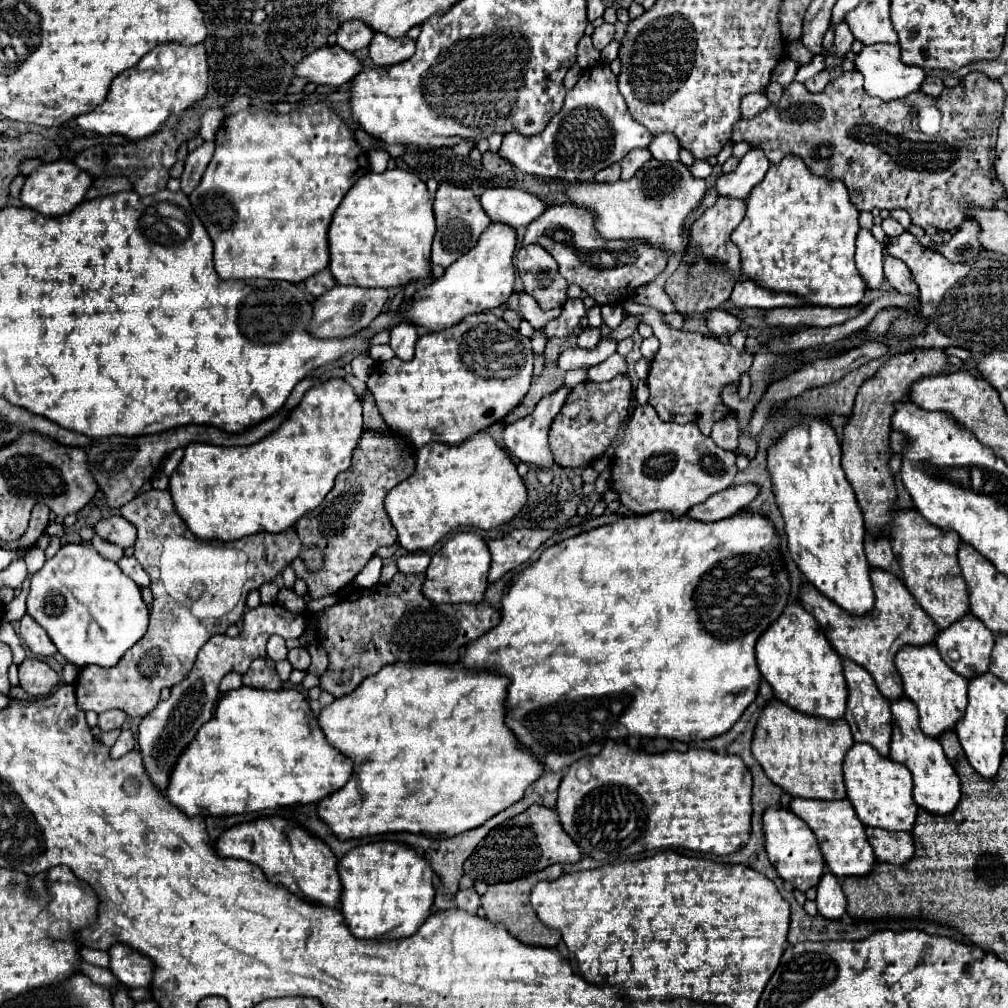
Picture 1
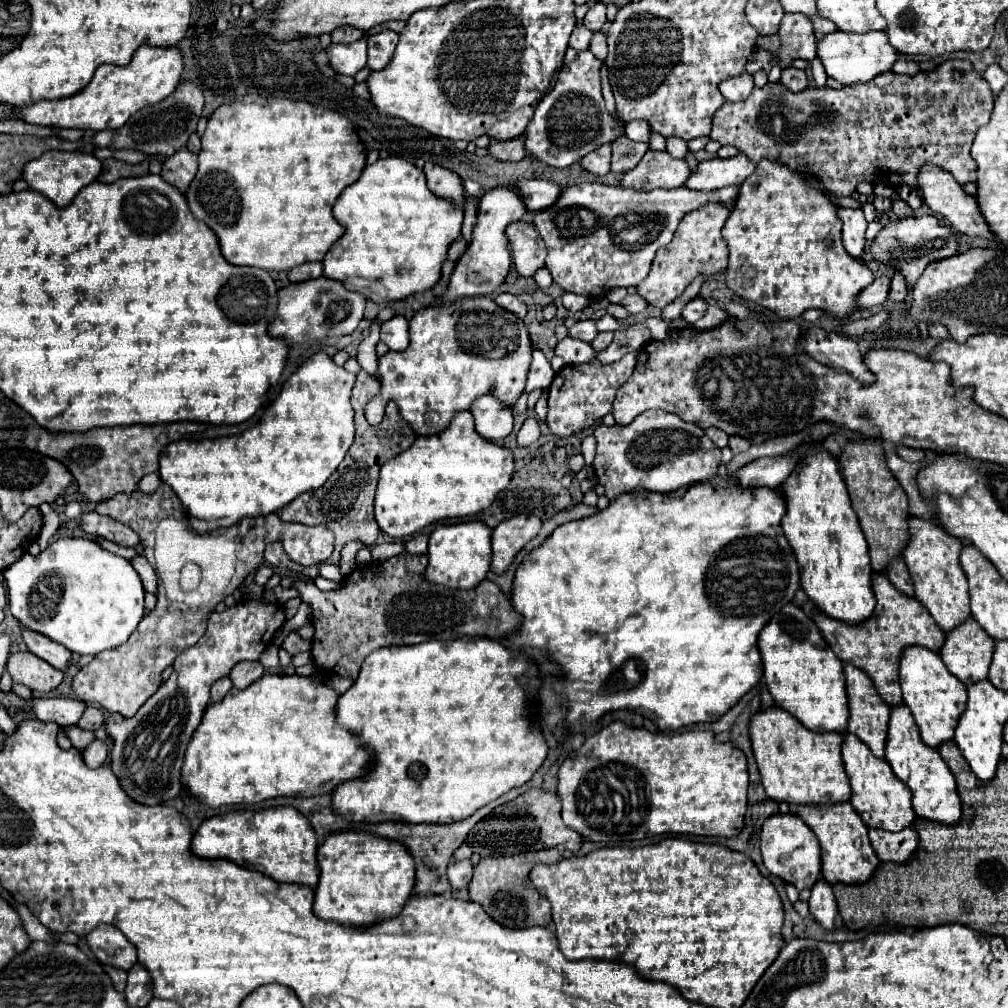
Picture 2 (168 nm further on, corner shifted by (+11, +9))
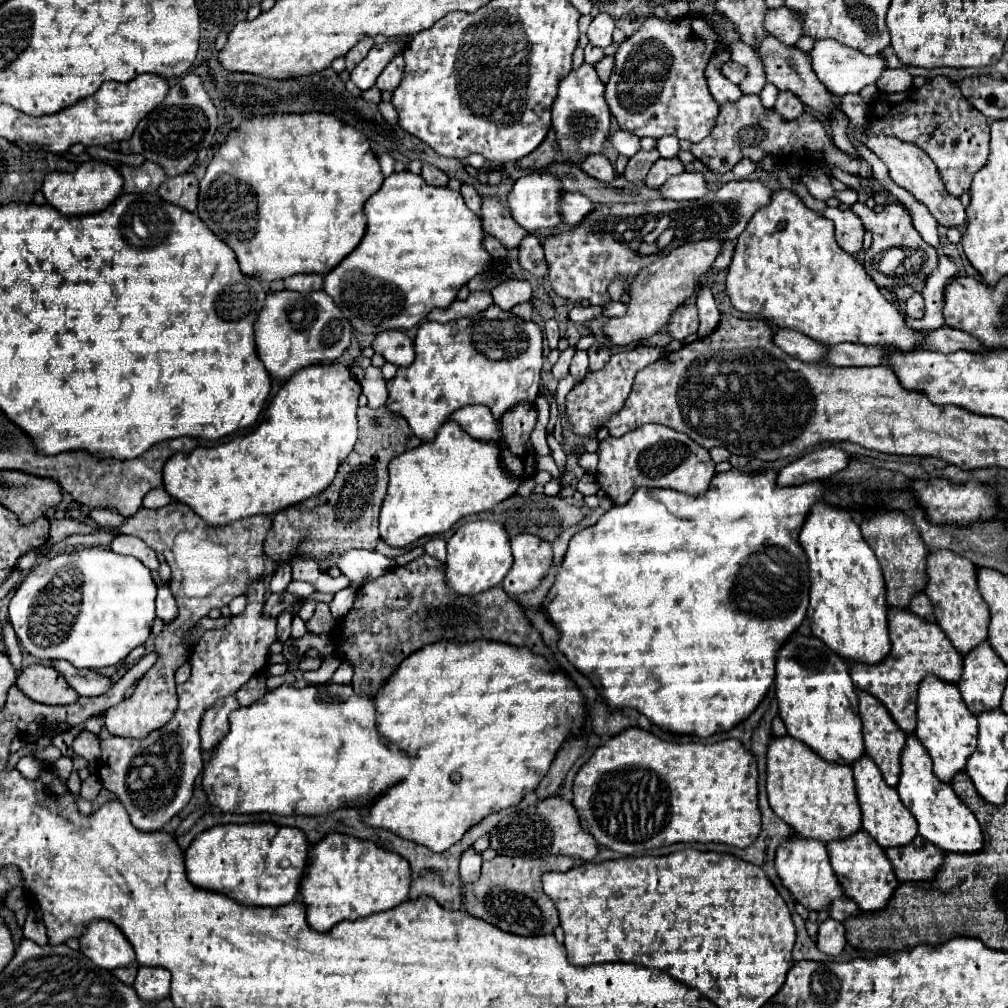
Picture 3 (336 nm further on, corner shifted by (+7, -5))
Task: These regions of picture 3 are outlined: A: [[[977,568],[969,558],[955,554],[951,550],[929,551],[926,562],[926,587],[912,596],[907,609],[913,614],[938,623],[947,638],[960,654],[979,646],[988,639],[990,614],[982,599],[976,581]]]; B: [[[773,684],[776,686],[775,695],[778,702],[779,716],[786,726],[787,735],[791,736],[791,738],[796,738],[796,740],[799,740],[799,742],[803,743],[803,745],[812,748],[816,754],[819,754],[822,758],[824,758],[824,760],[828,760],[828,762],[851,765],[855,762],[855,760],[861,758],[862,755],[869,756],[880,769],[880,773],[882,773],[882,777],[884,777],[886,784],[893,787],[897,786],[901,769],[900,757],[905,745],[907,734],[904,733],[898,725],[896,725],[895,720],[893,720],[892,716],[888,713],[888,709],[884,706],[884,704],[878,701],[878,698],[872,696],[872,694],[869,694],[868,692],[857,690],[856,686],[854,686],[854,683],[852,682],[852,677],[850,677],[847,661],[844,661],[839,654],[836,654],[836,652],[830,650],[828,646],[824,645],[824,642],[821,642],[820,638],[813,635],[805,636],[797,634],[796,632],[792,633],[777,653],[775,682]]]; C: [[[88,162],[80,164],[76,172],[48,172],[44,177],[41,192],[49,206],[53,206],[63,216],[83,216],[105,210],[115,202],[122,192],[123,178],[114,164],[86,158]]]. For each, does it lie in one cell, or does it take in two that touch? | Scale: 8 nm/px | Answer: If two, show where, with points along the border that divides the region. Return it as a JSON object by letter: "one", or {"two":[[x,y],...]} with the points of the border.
{"A":{"two":[[923,590],[931,603],[935,621]]},"B":{"two":[[859,691],[856,697],[865,754]]},"C":"one"}

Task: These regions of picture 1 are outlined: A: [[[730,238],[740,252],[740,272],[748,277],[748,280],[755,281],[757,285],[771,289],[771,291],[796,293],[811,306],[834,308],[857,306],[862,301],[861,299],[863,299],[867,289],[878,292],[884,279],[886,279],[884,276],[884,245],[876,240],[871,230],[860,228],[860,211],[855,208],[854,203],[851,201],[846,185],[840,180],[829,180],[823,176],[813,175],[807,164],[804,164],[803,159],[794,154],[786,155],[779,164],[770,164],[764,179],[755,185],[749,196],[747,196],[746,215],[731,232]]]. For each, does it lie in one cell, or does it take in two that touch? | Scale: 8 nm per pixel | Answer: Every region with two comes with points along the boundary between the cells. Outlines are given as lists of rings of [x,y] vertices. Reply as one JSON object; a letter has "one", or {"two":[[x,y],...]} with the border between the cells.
{"A":{"two":[[860,228],[855,237],[854,263],[868,288]]}}

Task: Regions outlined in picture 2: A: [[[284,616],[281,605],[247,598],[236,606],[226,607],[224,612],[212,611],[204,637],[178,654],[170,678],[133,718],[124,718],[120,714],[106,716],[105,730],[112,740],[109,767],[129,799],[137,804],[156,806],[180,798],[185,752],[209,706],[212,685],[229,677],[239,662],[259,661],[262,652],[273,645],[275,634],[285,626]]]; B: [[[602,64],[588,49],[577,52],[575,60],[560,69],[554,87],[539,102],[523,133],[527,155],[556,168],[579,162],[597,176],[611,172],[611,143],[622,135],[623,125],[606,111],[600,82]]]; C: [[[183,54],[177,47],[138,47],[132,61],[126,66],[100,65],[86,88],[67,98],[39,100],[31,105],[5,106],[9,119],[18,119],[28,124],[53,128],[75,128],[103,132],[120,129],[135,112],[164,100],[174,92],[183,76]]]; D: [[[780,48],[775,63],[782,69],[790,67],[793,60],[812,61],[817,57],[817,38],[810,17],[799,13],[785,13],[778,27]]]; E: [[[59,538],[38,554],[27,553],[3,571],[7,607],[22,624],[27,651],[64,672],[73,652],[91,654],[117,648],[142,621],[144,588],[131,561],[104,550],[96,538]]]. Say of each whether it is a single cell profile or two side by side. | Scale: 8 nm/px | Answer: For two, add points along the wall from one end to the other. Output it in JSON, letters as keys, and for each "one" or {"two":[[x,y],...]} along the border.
{"A":"one","B":{"two":[[610,144],[603,143],[589,151],[578,161]]},"C":"one","D":"one","E":{"two":[[23,628],[25,627],[46,635],[66,647],[72,653]]}}

